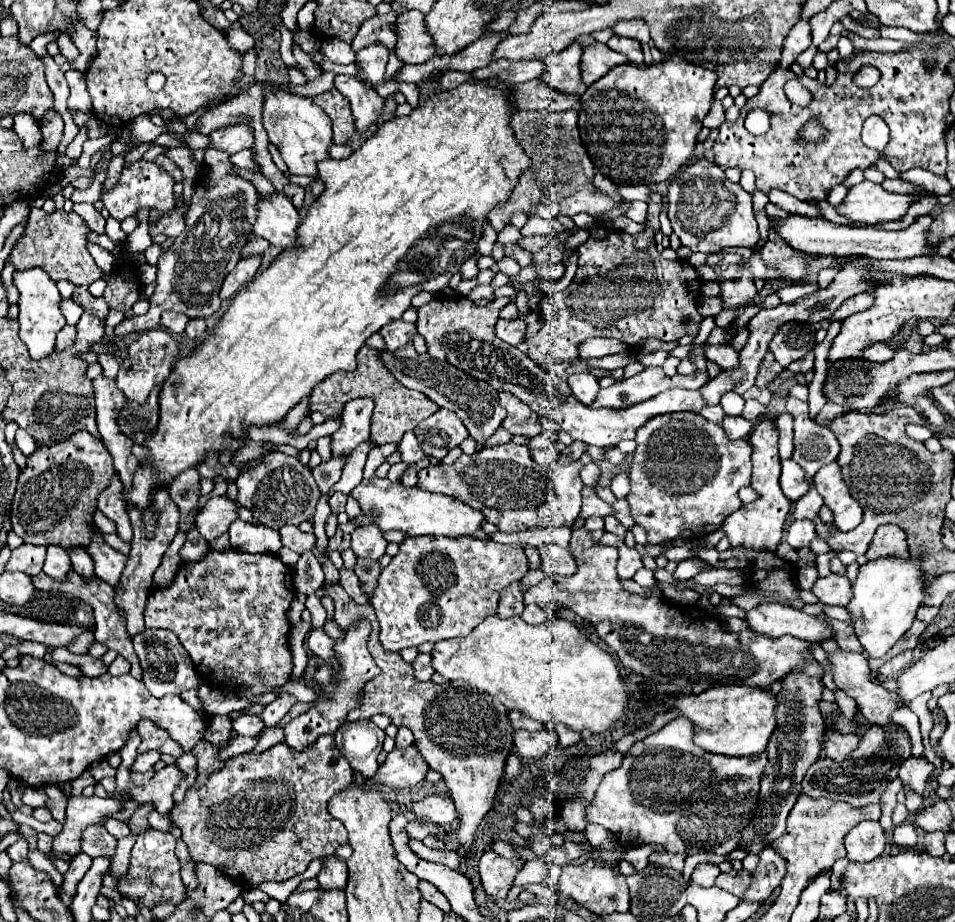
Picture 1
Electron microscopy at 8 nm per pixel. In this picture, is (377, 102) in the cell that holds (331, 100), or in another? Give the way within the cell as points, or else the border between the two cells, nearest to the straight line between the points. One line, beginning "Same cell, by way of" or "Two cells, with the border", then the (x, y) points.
Two cells, with the border (334, 87), (337, 90), (339, 90), (339, 92), (343, 94), (345, 98), (348, 98), (348, 101), (350, 102), (356, 133)

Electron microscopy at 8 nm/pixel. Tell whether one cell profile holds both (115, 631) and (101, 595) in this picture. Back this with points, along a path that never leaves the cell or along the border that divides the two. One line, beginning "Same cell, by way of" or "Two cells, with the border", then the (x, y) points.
Same cell, by way of (113, 613)

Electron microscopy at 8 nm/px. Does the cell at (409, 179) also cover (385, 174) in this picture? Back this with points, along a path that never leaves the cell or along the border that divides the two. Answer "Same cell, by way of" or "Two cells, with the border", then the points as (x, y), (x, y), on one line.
Same cell, by way of (392, 178)

